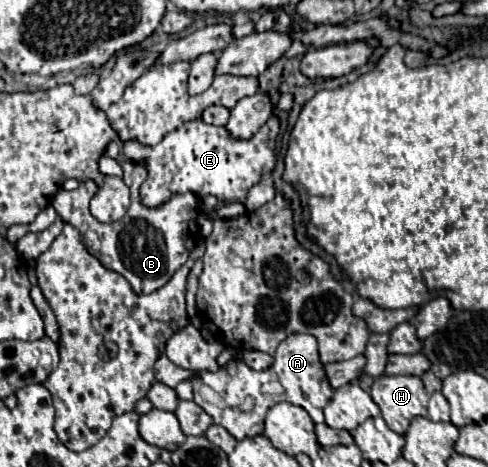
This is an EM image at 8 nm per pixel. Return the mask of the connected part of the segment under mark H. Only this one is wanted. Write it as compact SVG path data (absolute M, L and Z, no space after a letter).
M382 376L370 388L372 400L380 406L384 422L404 434L416 416L426 416L428 392L418 376Z

